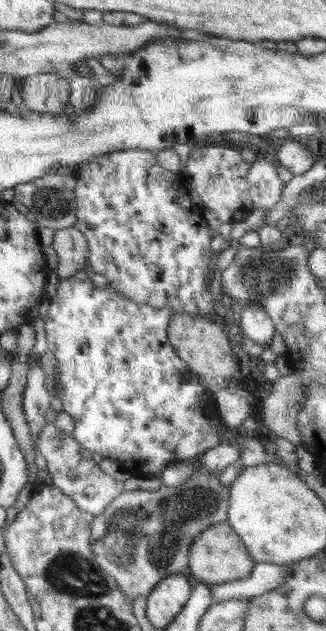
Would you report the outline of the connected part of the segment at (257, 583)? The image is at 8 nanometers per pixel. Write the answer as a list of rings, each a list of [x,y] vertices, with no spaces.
[[[256,562],[252,573],[244,579],[208,585],[212,604],[222,603],[227,599],[246,599],[262,595],[278,587],[289,573],[292,573],[290,565]]]

